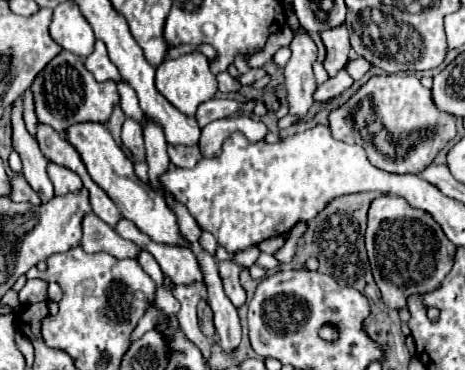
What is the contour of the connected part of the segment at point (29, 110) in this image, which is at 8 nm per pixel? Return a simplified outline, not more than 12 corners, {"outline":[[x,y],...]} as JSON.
{"outline":[[27,89],[23,119],[31,135],[35,135],[35,101],[33,91]]}

